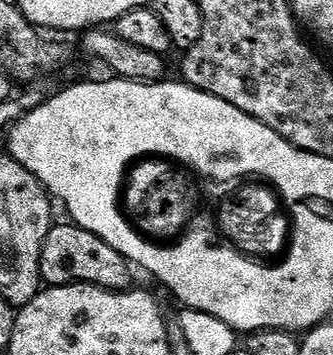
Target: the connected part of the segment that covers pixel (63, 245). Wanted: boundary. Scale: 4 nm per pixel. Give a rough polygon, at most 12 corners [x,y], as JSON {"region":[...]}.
{"region":[[56,223],[42,283],[132,287],[132,265],[97,234]]}

